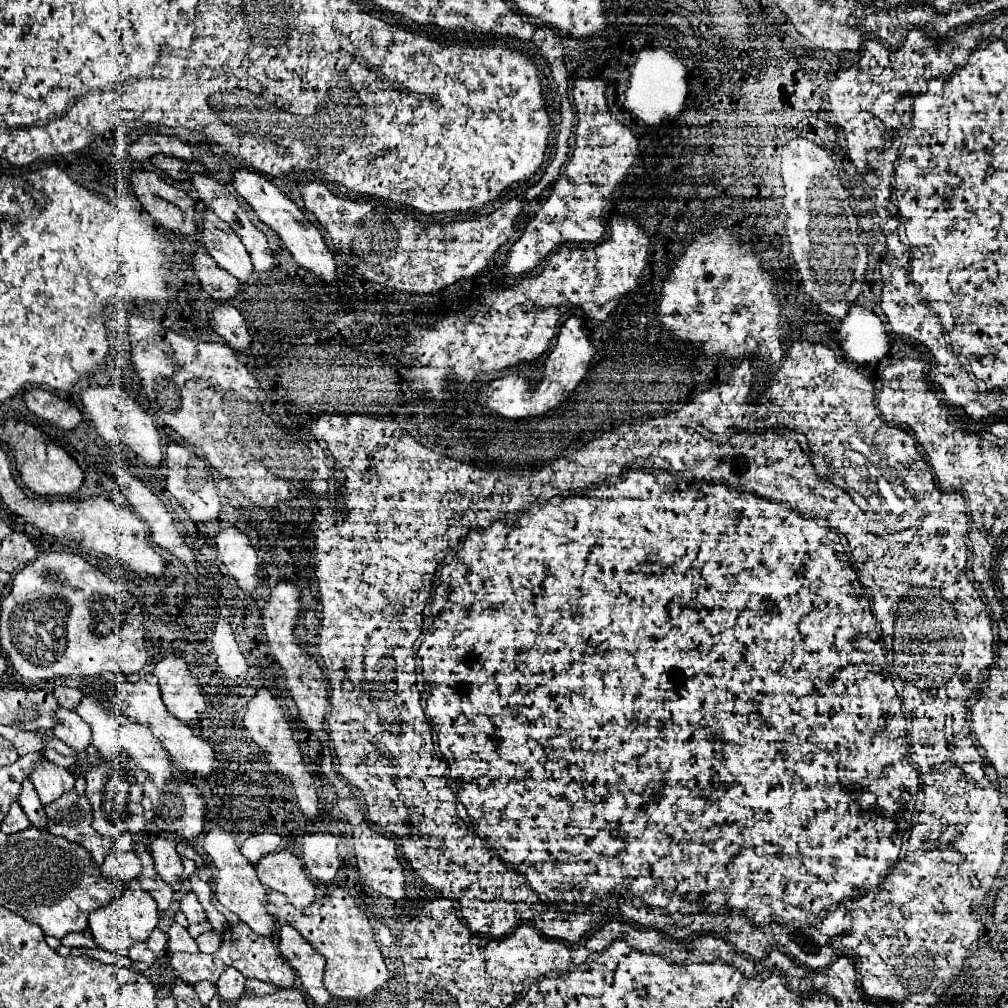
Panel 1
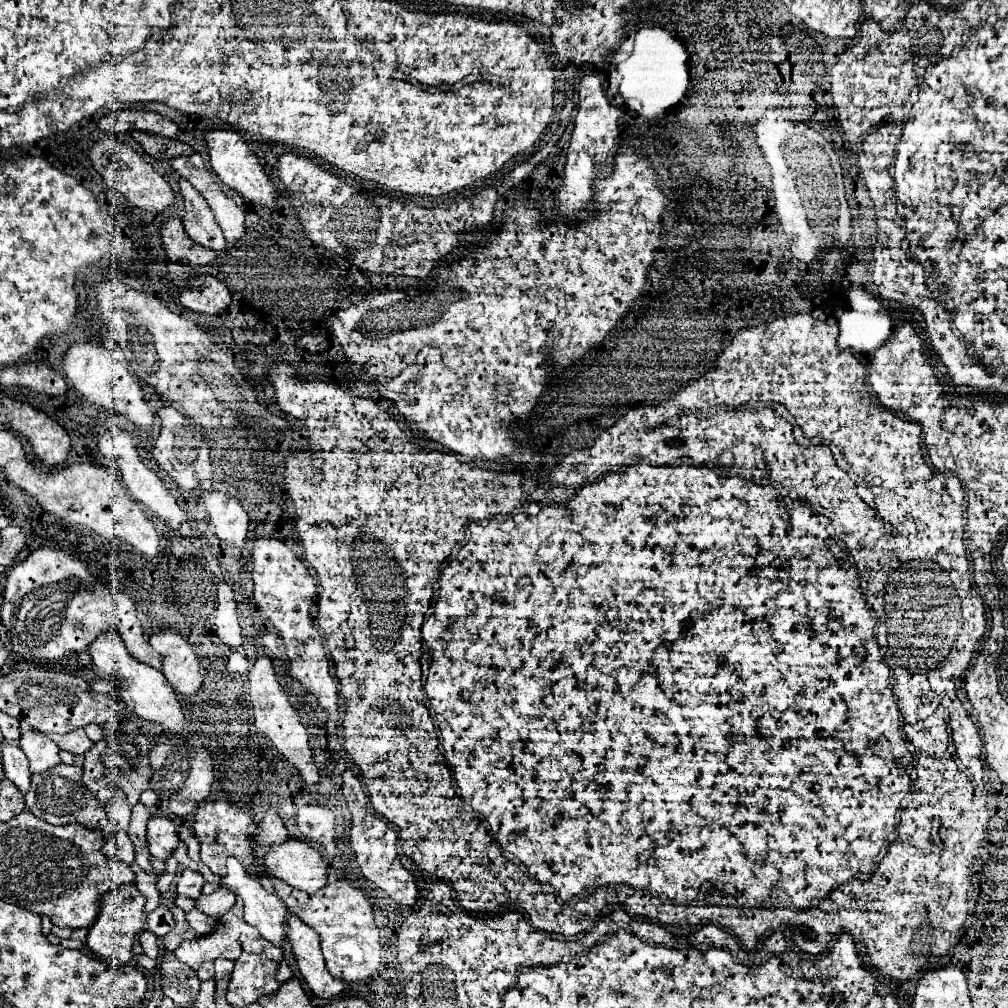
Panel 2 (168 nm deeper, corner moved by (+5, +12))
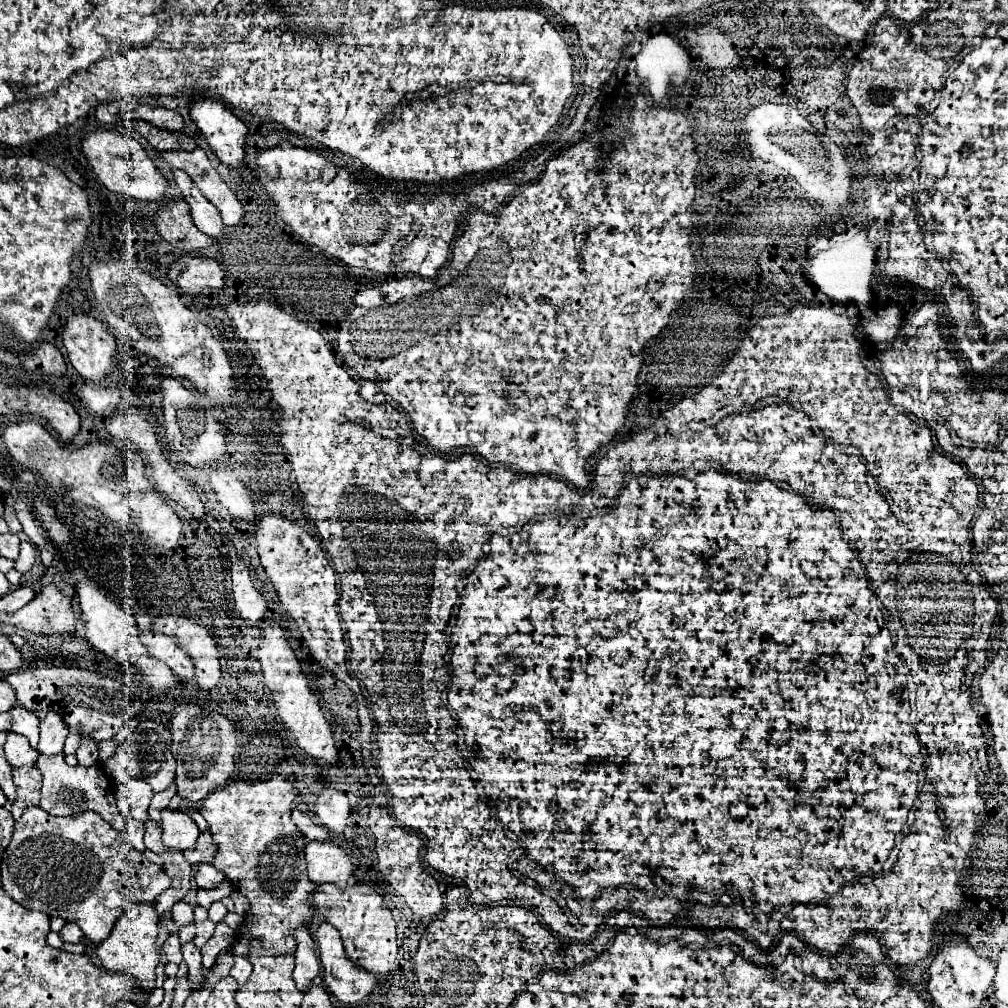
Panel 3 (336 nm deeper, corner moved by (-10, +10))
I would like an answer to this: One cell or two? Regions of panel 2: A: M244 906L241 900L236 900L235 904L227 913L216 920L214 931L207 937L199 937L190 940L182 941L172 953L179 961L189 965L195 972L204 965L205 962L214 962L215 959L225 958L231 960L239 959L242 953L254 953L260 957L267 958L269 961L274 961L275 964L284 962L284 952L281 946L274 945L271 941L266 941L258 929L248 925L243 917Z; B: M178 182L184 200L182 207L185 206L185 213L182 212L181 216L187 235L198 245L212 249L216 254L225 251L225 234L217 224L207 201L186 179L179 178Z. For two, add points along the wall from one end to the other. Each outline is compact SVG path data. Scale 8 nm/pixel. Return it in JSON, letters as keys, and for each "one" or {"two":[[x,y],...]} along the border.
{"A":"one","B":"one"}

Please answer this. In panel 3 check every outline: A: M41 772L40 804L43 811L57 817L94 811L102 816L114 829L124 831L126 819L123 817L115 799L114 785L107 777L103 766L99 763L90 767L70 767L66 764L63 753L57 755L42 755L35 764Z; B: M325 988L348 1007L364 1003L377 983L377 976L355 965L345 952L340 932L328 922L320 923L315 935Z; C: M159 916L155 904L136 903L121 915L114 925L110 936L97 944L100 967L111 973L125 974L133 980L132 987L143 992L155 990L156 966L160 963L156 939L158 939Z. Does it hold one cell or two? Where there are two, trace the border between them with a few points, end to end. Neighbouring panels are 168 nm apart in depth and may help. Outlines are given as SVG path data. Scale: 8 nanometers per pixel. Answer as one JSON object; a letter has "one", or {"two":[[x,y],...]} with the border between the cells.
{"A":"one","B":"one","C":"one"}

